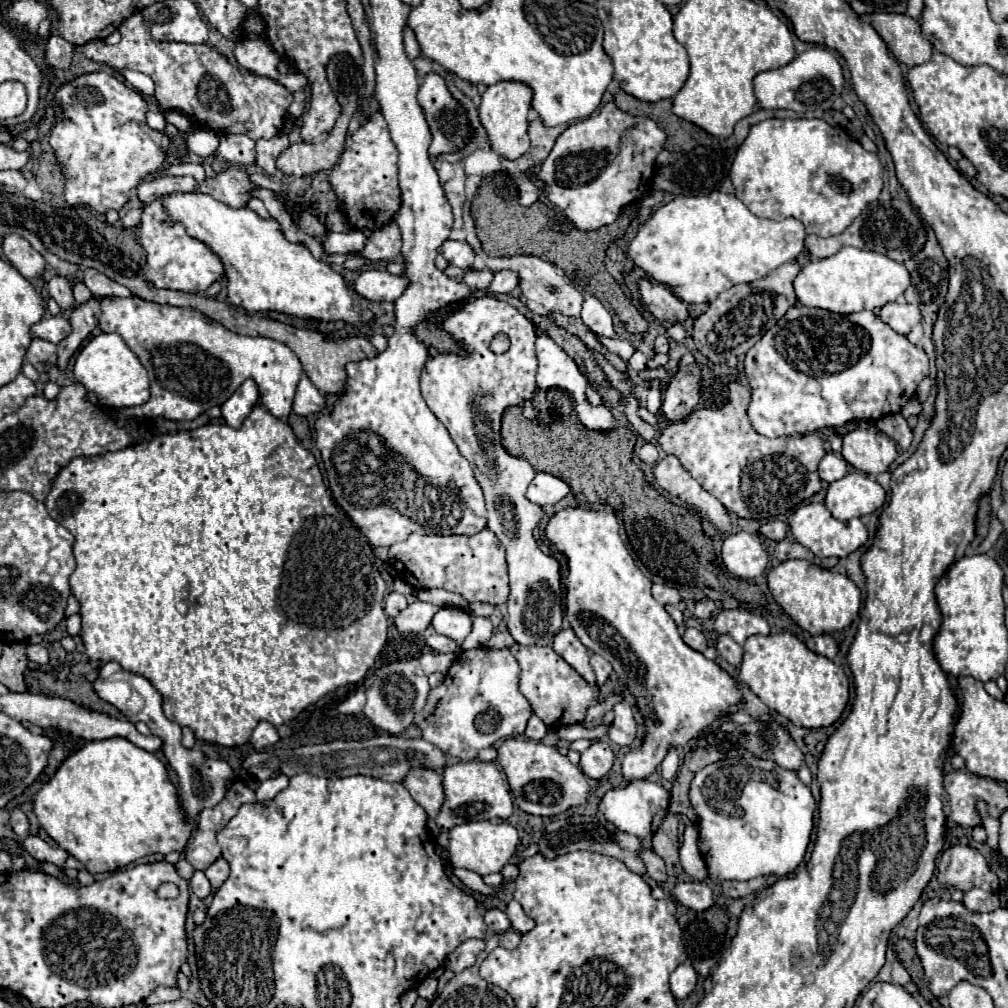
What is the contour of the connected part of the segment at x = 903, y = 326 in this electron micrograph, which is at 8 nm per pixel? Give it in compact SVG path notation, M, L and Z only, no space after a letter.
M888 302L880 308L880 320L884 320L894 332L898 334L908 334L910 328L918 322L922 322L920 310L914 304L898 304L898 302Z

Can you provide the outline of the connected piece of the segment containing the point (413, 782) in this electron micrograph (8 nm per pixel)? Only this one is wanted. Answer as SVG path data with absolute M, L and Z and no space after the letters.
M412 768L402 780L402 784L408 788L412 798L426 810L428 816L436 816L440 804L444 802L440 774L430 768Z

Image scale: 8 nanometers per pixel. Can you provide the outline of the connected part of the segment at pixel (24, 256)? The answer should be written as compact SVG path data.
M10 234L10 236L4 238L2 248L4 248L6 258L12 262L12 266L14 266L26 280L42 278L46 262L44 262L44 258L42 258L26 240L22 240L18 234Z

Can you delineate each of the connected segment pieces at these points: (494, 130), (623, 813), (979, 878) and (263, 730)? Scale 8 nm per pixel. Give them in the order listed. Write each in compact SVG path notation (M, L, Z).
M498 82L486 88L478 110L494 152L498 152L508 160L516 160L530 148L530 138L528 138L530 106L532 106L532 88L524 82Z
M632 780L624 786L612 788L608 790L600 804L598 810L604 814L604 818L608 822L612 822L620 832L650 840L652 834L656 832L656 828L662 824L666 812L668 812L668 792L658 784L658 782L650 782L650 780Z
M956 844L938 856L938 882L944 888L956 888L968 892L970 888L982 888L986 892L998 890L998 876L990 870L986 858L974 848Z
M260 722L254 732L252 732L252 738L250 738L250 744L256 748L256 750L262 750L266 746L272 746L280 740L276 728L270 724L270 722Z

